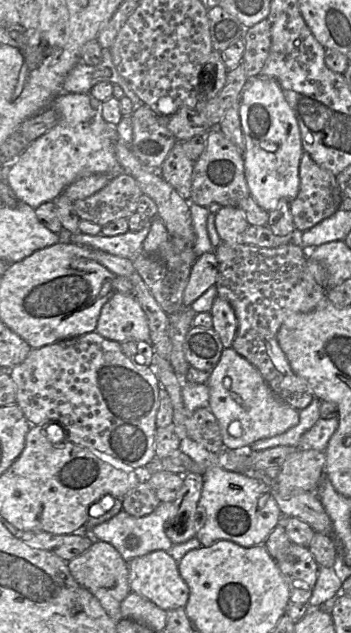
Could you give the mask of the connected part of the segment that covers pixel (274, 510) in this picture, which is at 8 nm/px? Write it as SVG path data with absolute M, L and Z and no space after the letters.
M220 466L206 469L203 478L204 484L197 509L197 534L195 536L202 546L209 547L218 540L230 540L243 547L264 545L266 538L283 517L273 495L273 487L259 479L229 471Z

